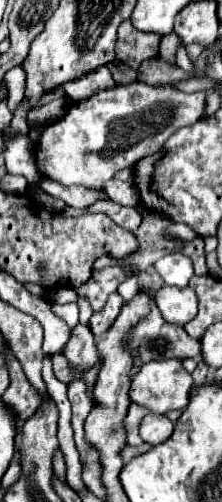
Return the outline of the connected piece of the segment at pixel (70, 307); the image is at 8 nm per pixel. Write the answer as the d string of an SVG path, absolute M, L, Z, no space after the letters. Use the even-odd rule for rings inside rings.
M53 304L51 306L53 314L59 316L61 320L65 320L65 324L69 328L77 326L77 320L79 320L79 310L77 310L77 304L65 304L65 306L59 306L59 304Z

